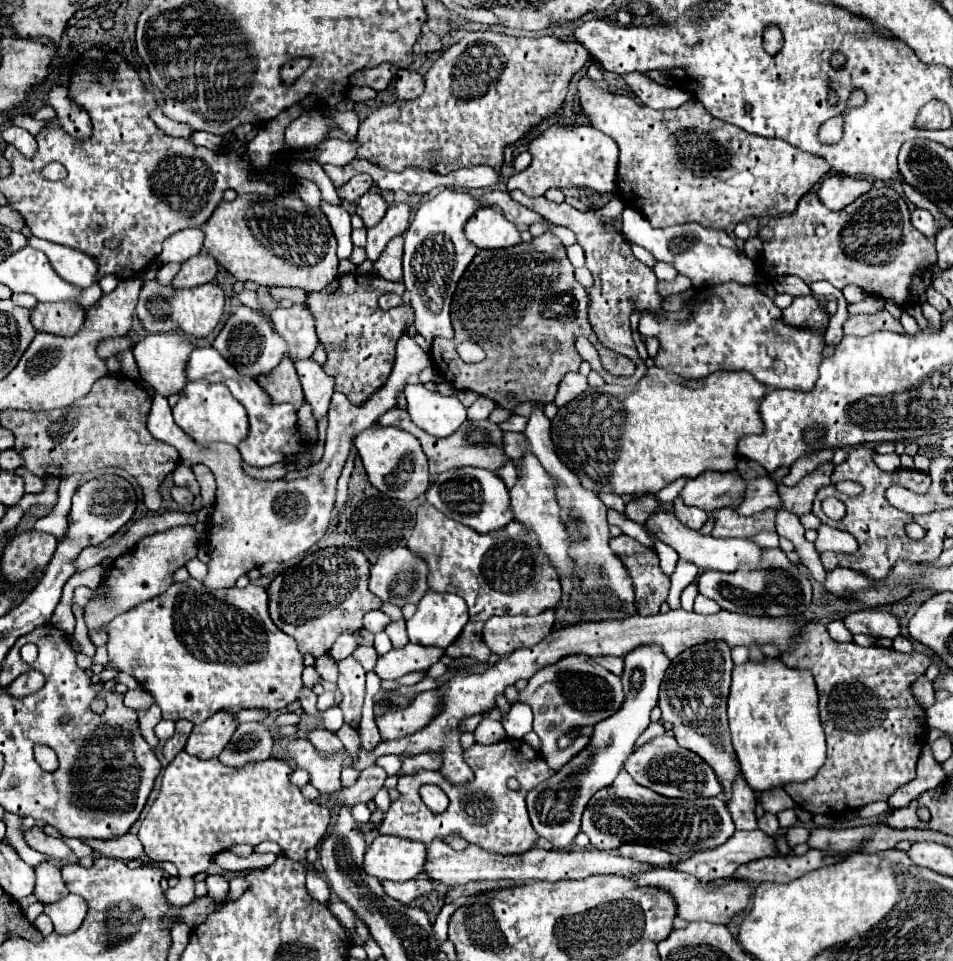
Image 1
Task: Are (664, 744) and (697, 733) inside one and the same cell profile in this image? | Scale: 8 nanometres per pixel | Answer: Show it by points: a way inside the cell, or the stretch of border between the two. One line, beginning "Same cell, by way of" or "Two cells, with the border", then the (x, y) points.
Two cells, with the border (675, 736), (677, 743), (681, 747), (697, 753), (699, 757), (703, 758), (703, 761), (706, 761), (715, 770), (716, 776), (723, 788), (721, 796)

